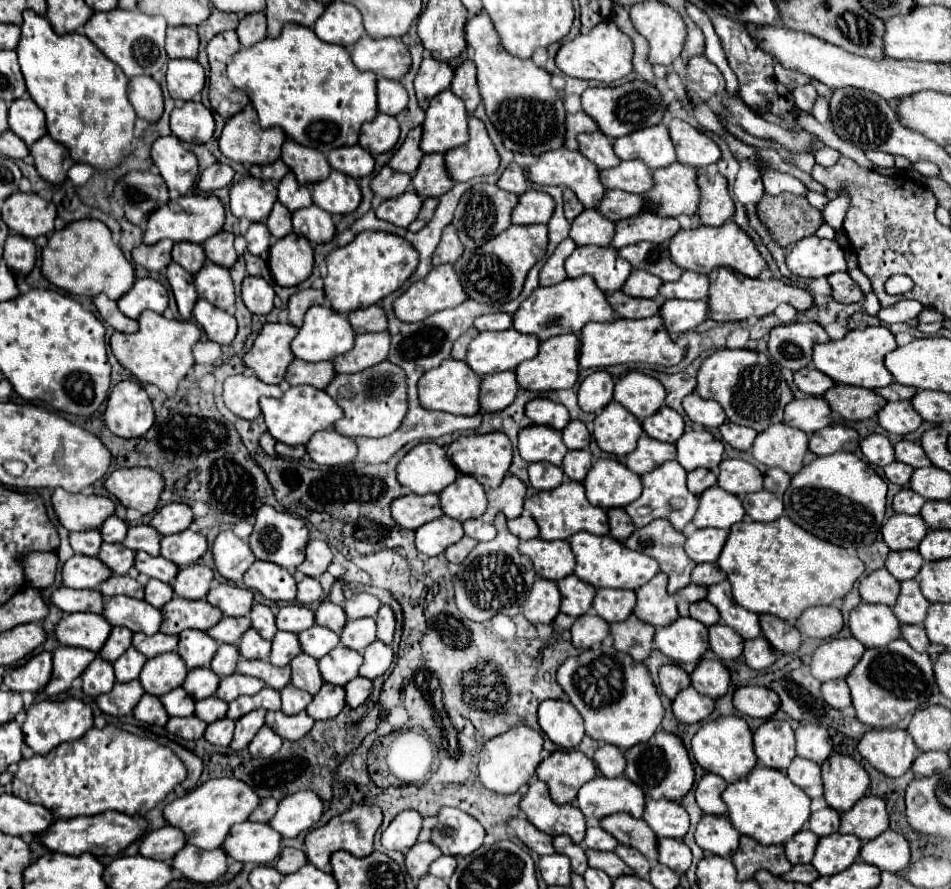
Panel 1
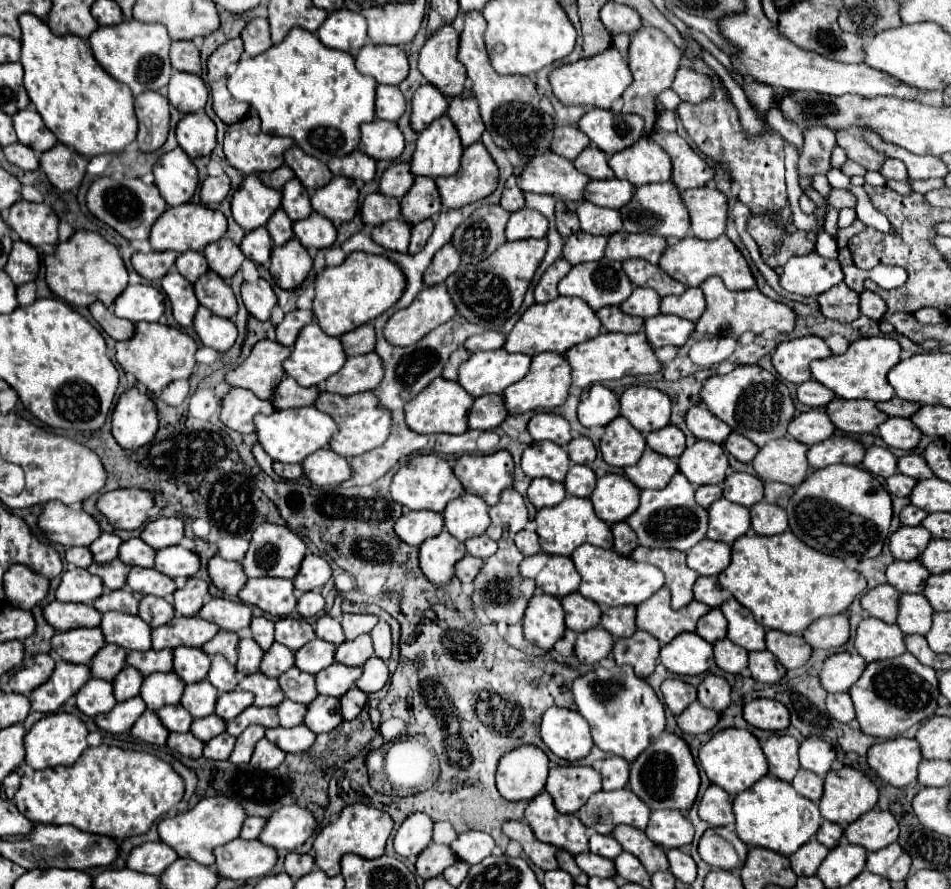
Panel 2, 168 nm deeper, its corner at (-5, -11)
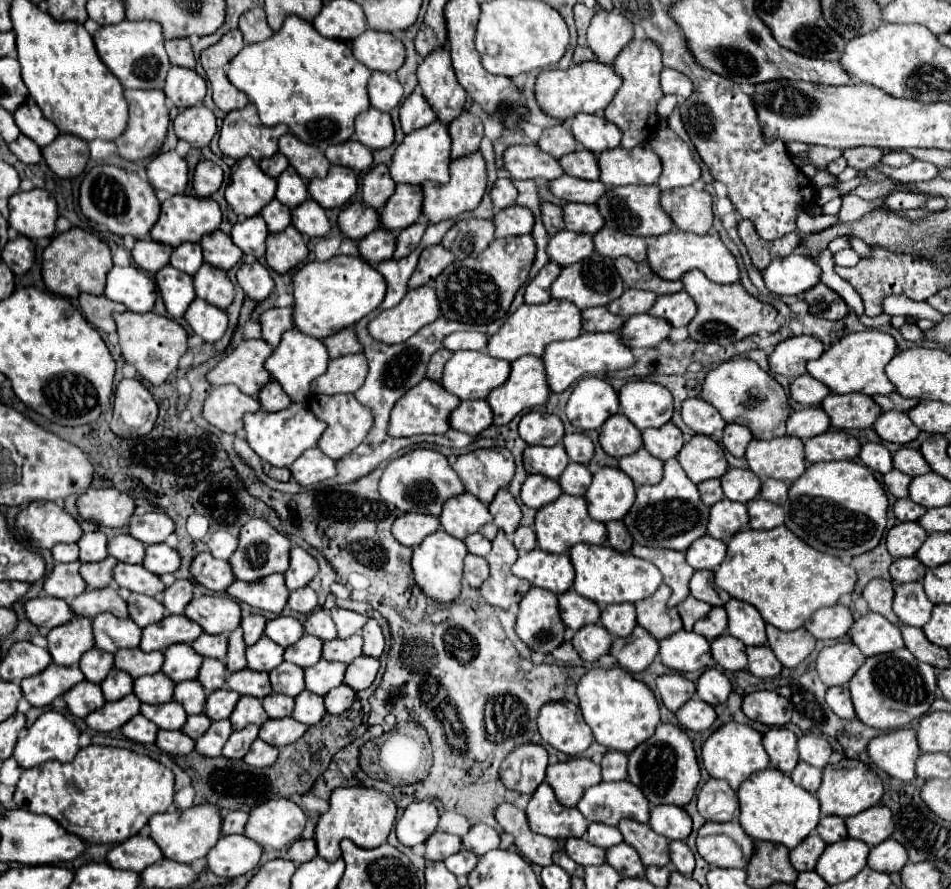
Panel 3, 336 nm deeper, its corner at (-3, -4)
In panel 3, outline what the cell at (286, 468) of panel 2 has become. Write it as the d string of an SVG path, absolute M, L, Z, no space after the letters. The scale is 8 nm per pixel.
M265 463L265 471L269 477L273 477L277 481L289 481L291 479L291 471L287 467L273 467L273 465Z

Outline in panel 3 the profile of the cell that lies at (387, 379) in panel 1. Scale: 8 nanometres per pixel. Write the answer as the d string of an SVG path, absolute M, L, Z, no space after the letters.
M311 395L307 405L321 421L327 423L327 429L319 439L319 449L333 459L341 459L351 453L373 427L373 411L365 409L365 405L361 405L353 395Z

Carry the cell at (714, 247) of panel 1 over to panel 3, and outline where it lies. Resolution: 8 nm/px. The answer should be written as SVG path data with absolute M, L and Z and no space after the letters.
M679 229L669 231L665 235L659 235L655 241L651 241L647 261L659 277L669 279L669 281L681 279L691 269L703 271L715 283L737 283L737 281L741 281L741 271L739 271L737 259L733 257L733 253L727 249L727 245L723 243L723 239L717 233L695 235L695 233L687 233L687 231L679 231Z

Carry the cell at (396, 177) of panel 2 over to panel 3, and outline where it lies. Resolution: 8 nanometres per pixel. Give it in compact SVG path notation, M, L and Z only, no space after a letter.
M377 165L363 177L363 203L375 209L383 209L395 187L397 183L389 177L389 167Z

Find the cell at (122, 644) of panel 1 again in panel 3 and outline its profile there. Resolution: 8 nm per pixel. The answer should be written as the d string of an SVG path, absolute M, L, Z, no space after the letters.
M93 647L81 657L79 667L85 673L87 681L101 683L107 677L107 673L111 671L111 667L113 667L113 653L105 653L103 649Z

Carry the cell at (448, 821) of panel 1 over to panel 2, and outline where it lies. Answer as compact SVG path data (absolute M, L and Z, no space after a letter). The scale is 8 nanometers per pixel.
M479 830L463 832L451 844L451 850L457 854L457 858L465 860L467 864L479 864L483 858L487 858L491 854L493 848L495 848L493 838Z

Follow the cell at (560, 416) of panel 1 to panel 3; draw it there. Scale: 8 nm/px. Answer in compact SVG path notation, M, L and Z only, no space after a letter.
M525 413L519 421L519 435L529 445L557 445L565 431L557 415L549 413Z

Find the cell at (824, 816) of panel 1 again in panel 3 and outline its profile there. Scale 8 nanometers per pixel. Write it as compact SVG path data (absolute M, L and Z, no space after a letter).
M823 817L817 825L817 833L825 843L835 843L837 839L845 839L847 837L845 821L841 817Z

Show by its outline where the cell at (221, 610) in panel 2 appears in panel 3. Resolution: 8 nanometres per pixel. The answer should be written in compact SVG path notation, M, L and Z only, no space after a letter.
M201 595L193 599L185 615L199 623L205 633L231 633L241 623L241 607L231 597L217 597L217 595Z

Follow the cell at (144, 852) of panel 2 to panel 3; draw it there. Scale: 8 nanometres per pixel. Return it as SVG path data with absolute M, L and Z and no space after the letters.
M133 835L131 839L115 845L107 855L109 865L117 869L133 869L137 873L143 873L159 859L163 859L161 847L151 837L141 835Z

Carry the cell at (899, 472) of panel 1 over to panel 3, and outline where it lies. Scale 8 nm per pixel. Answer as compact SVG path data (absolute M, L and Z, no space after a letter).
M893 469L893 471L883 475L883 483L885 483L887 491L891 491L897 499L901 499L901 497L907 497L907 489L909 489L911 477L901 473L901 471L897 471L897 469Z

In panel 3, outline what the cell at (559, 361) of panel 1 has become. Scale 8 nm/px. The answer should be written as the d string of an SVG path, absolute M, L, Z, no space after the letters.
M533 355L519 357L517 361L511 363L509 379L501 387L493 389L487 395L487 401L493 409L493 423L495 425L507 425L521 411L527 411L527 409L537 407L537 405L545 405L549 399L549 393L551 393L551 389L549 389L547 377L545 377L545 365L543 365L541 357L533 357Z

